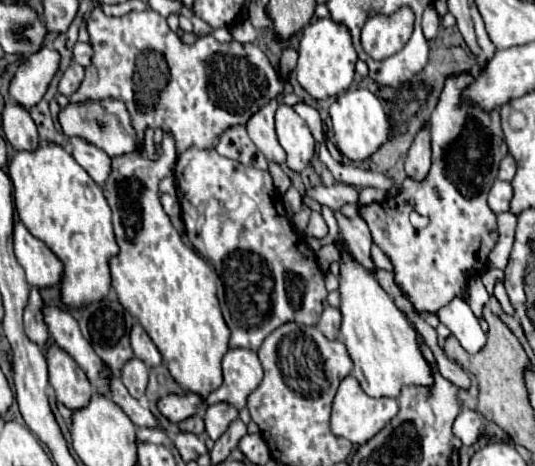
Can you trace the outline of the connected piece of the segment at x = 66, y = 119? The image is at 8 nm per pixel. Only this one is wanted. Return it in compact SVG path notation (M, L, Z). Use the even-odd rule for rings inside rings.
M83 101L83 105L67 103L67 107L59 111L59 123L67 137L81 137L103 149L111 159L125 153L145 153L145 145L135 145L135 129L131 129L131 115L123 101Z

